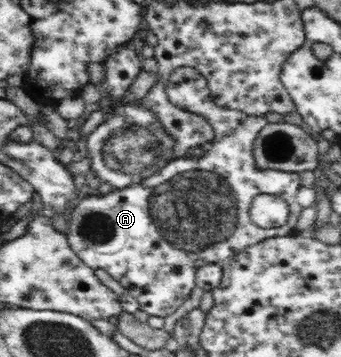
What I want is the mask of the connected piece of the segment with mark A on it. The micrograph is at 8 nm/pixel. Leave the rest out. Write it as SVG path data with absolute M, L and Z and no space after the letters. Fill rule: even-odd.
M193 68L176 69L171 74L165 93L173 106L202 115L209 121L215 133L211 147L202 157L176 158L155 174L140 183L128 185L125 189L118 189L104 196L80 199L70 214L70 231L67 235L71 248L88 267L107 271L138 301L142 311L150 316L163 318L174 313L188 299L195 286L196 261L219 264L265 239L295 233L294 227L303 210L297 201L297 194L302 187L299 174L277 169L260 169L255 164L253 147L260 131L268 125L265 118L214 106L206 77L202 77ZM263 194L280 197L288 203L290 215L282 227L264 230L251 220L248 211L253 200Z

